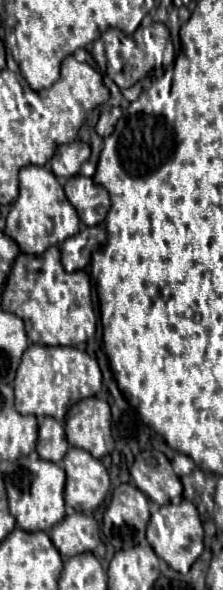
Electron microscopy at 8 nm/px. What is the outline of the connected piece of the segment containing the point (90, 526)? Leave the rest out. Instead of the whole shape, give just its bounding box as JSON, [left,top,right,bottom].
[50,513,100,557]

